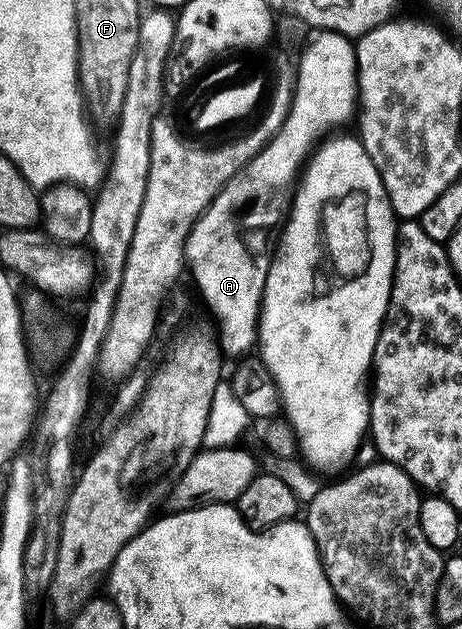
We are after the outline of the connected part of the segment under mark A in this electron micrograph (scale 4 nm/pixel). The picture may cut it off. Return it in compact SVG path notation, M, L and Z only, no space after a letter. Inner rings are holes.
M321 31L304 49L301 66L295 69L293 105L285 122L269 144L218 191L185 240L188 272L189 269L193 272L198 291L221 320L219 344L226 358L237 359L248 354L252 350L249 348L252 345L254 348L259 337L261 299L265 295L265 280L271 260L271 241L269 245L265 229L276 230L288 218L295 182L303 166L310 160L315 146L329 135L324 133L347 124L352 117L354 120L359 109L354 42L342 33ZM237 241L243 248L258 249L261 253L237 257Z

